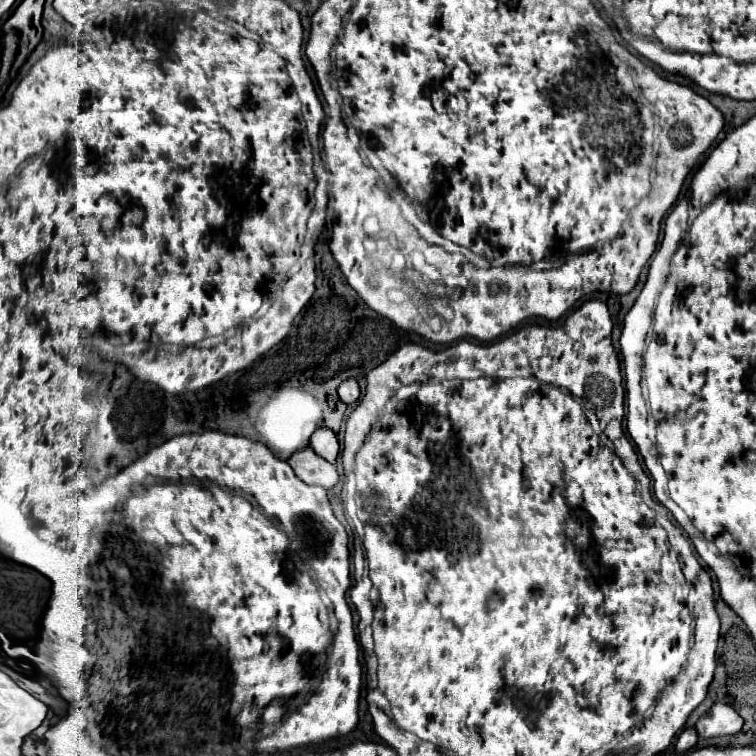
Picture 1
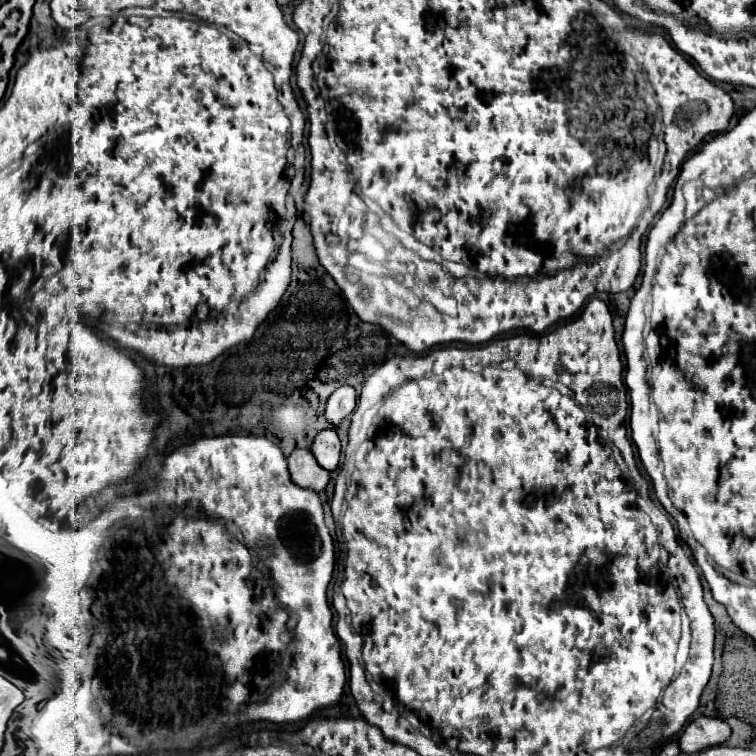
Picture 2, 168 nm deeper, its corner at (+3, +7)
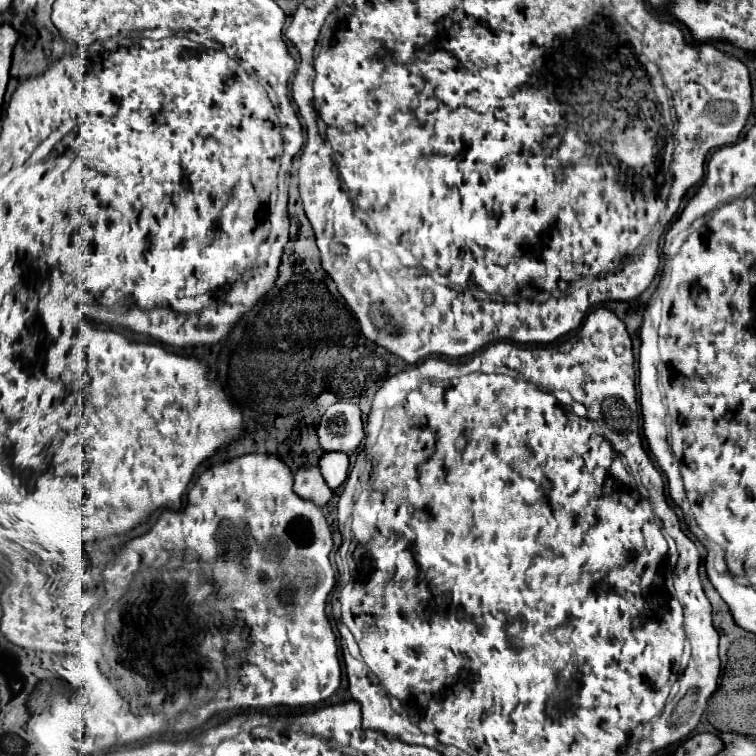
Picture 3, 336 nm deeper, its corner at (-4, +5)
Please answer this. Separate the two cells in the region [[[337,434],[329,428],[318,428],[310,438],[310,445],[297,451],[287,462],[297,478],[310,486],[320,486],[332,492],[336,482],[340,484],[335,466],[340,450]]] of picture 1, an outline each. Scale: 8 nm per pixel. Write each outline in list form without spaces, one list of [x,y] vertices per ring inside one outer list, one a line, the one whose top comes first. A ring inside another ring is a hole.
[[[322,427],[316,429],[316,431],[312,433],[309,447],[315,450],[324,460],[330,462],[330,464],[335,464],[340,450],[338,440],[337,434],[334,433],[333,430]]]
[[[310,447],[295,452],[287,462],[297,478],[310,486],[320,486],[332,492],[334,484],[341,482],[335,464],[324,460]]]

